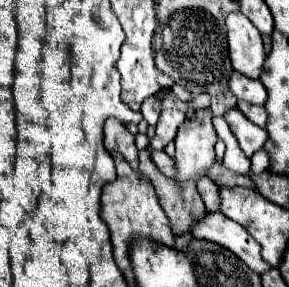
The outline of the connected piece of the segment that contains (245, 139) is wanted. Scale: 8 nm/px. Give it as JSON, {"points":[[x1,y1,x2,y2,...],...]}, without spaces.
{"points":[[237,107,225,113,225,121,229,123,231,131,235,133,237,141,239,141,239,145,241,145,241,149,243,149,243,153,247,157,253,157,255,151,263,149,263,145,265,145,265,141,269,137,267,131,261,129,261,127,257,127,251,121,247,121,245,115]]}

